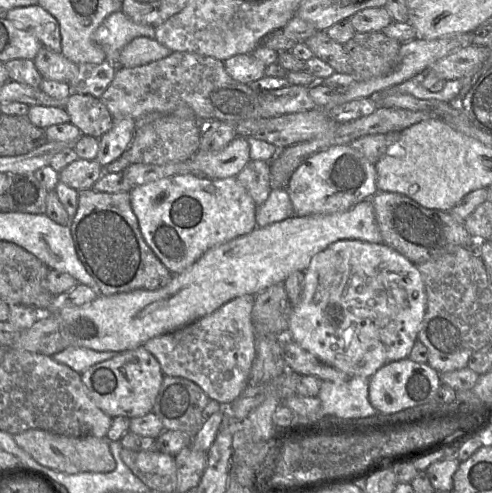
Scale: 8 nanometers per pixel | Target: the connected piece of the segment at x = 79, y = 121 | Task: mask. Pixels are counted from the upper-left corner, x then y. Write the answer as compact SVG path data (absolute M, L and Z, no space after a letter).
M72 92L66 99L64 109L70 123L79 128L83 135L99 139L112 127L113 117L100 98Z

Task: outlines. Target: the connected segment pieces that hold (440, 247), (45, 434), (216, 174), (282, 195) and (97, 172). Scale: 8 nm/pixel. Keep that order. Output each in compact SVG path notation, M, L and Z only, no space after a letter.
M378 191L371 201L382 242L416 265L442 256L455 247L475 245L464 222L456 220L449 211L425 208L413 199L393 192Z
M29 429L12 436L17 445L35 461L58 472L66 474L108 473L116 468L116 462L106 437L70 437L41 429Z
M237 135L224 149L218 152L198 150L191 160L206 178L235 177L250 161L250 148L246 138Z
M273 189L266 201L257 207L256 225L266 227L294 215L289 193L286 189Z
M78 158L59 172L59 181L77 190L92 189L94 183L104 174L104 167L96 159Z

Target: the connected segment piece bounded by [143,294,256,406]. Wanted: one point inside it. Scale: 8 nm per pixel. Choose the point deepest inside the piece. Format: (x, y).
(216, 352)

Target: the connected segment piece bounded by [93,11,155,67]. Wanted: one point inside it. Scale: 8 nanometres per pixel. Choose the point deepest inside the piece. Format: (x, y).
(117, 30)

